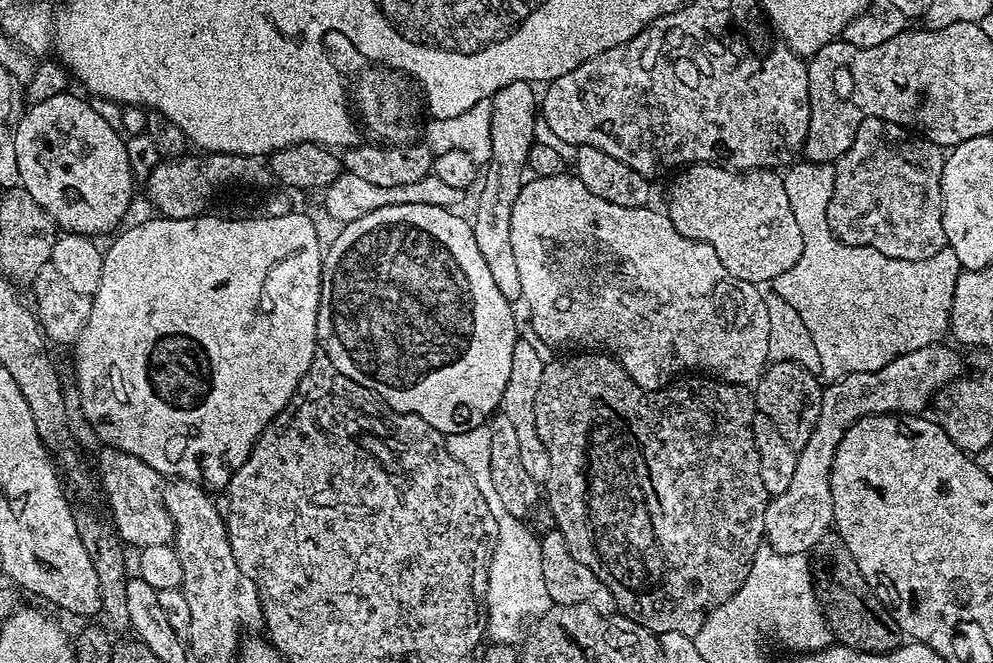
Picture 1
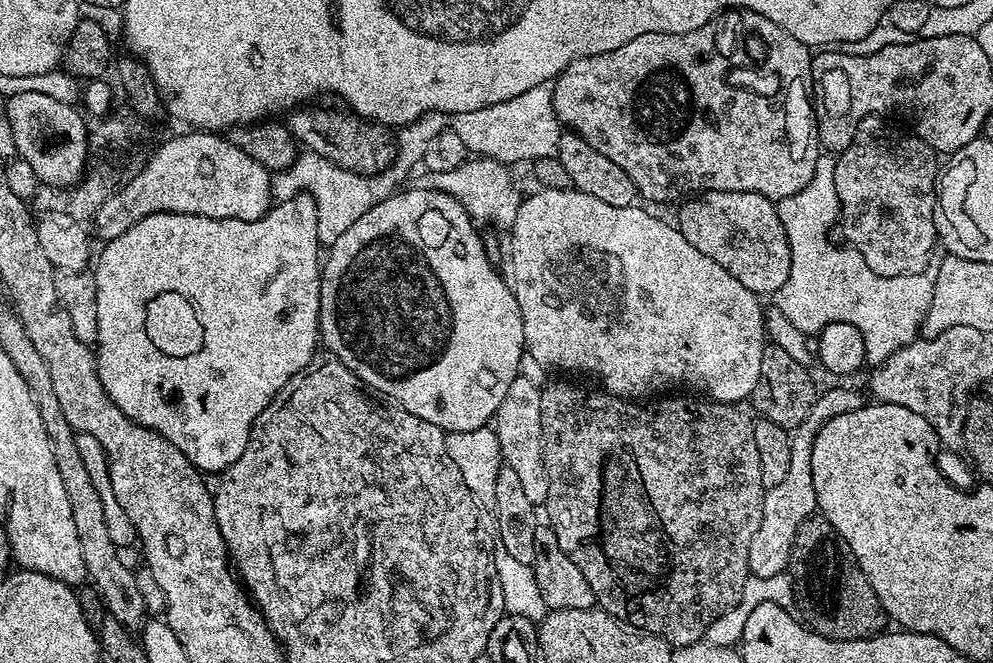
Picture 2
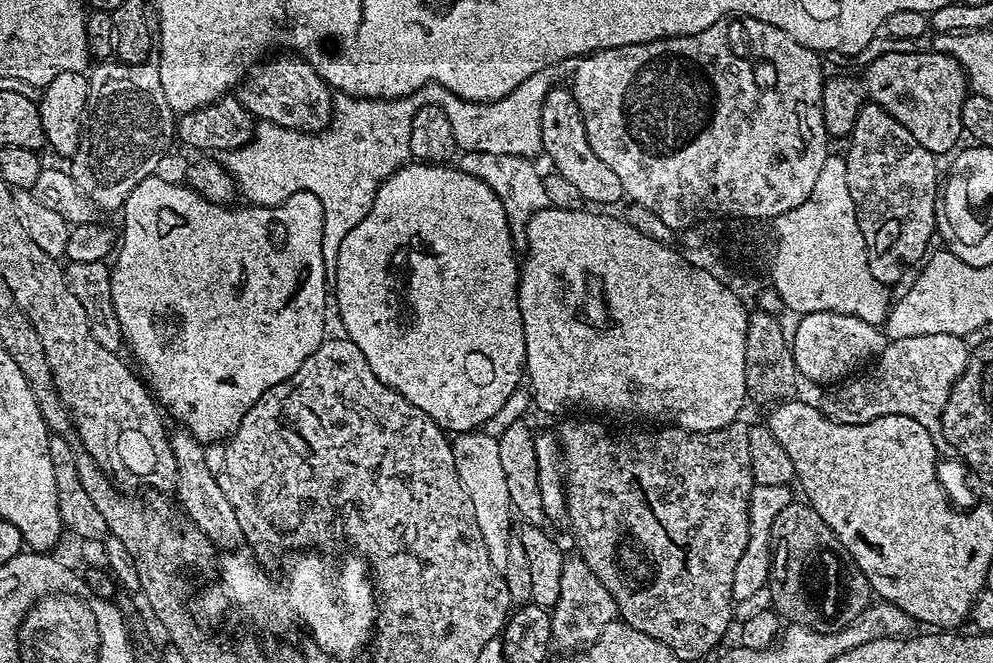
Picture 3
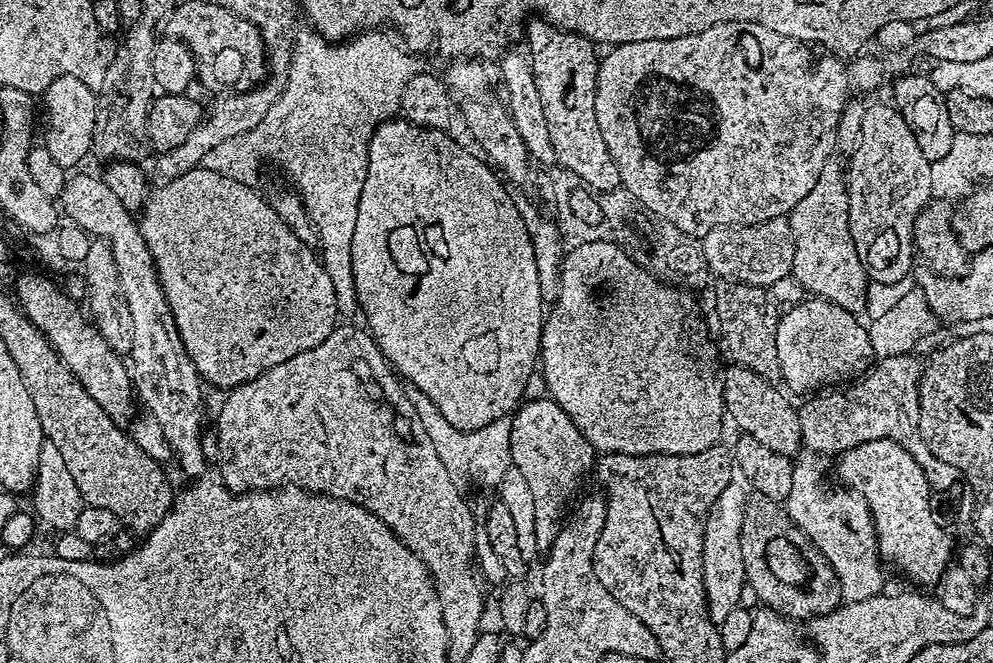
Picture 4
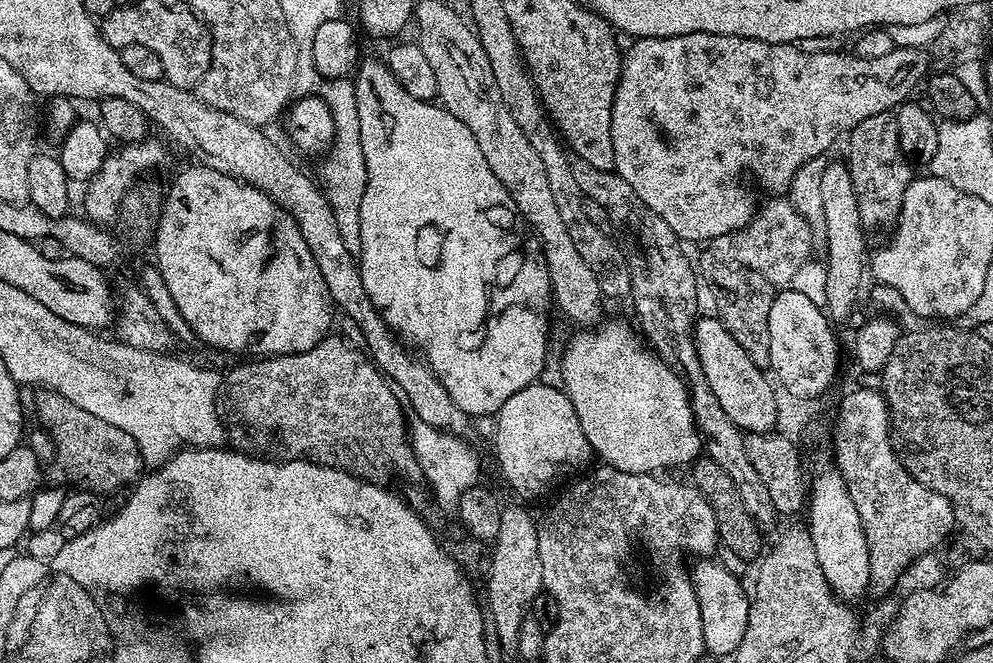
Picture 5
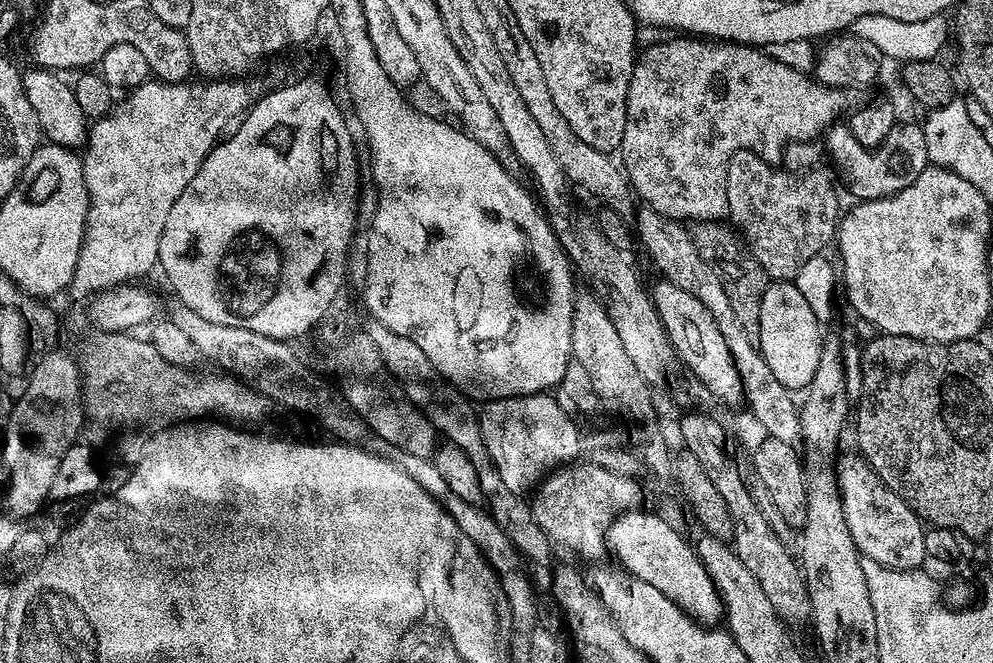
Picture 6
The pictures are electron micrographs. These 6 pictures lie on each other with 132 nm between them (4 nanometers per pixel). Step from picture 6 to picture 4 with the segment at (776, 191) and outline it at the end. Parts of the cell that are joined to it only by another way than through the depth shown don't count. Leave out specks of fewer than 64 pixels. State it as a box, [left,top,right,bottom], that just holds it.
[698,216,794,290]

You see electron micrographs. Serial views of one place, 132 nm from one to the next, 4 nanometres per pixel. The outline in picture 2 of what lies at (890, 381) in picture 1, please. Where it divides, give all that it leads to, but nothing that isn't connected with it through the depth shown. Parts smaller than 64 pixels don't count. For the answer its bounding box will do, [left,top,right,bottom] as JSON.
[748,388,865,579]

